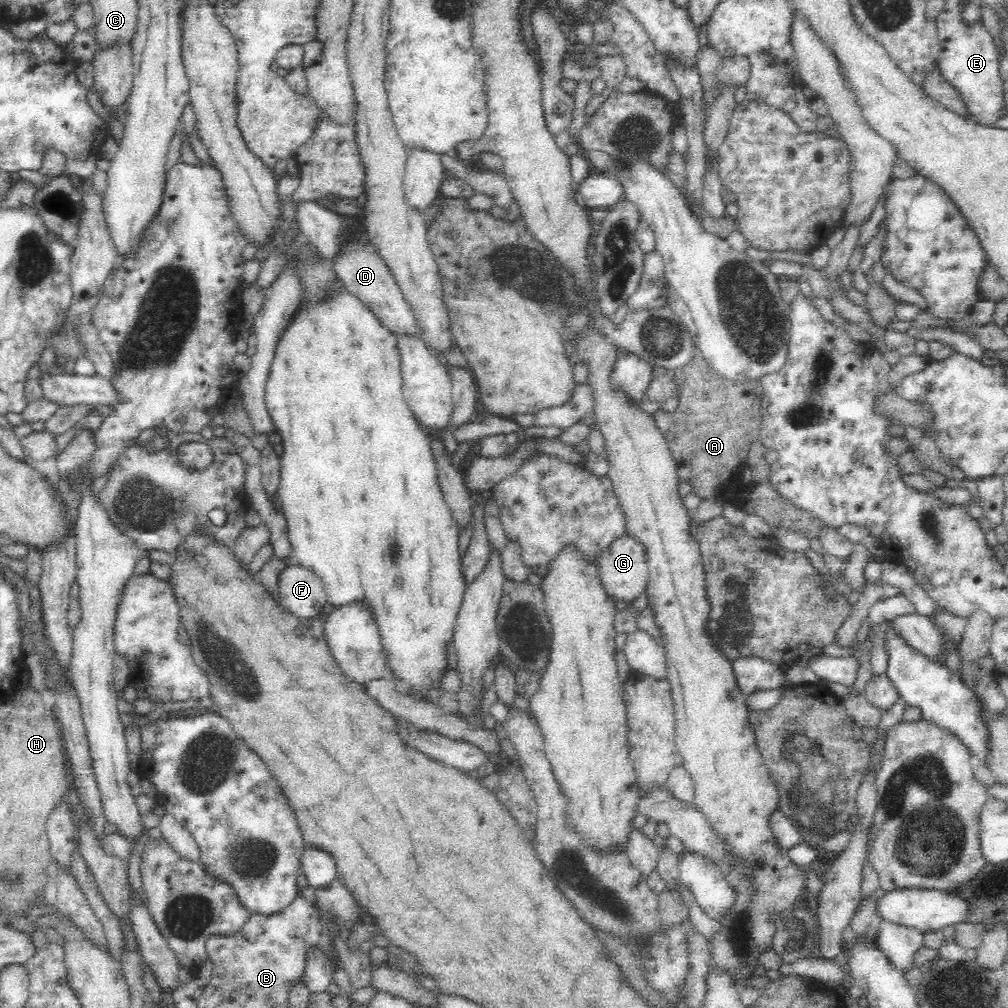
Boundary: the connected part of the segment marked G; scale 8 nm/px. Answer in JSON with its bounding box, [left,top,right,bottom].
[598,536,649,603]

